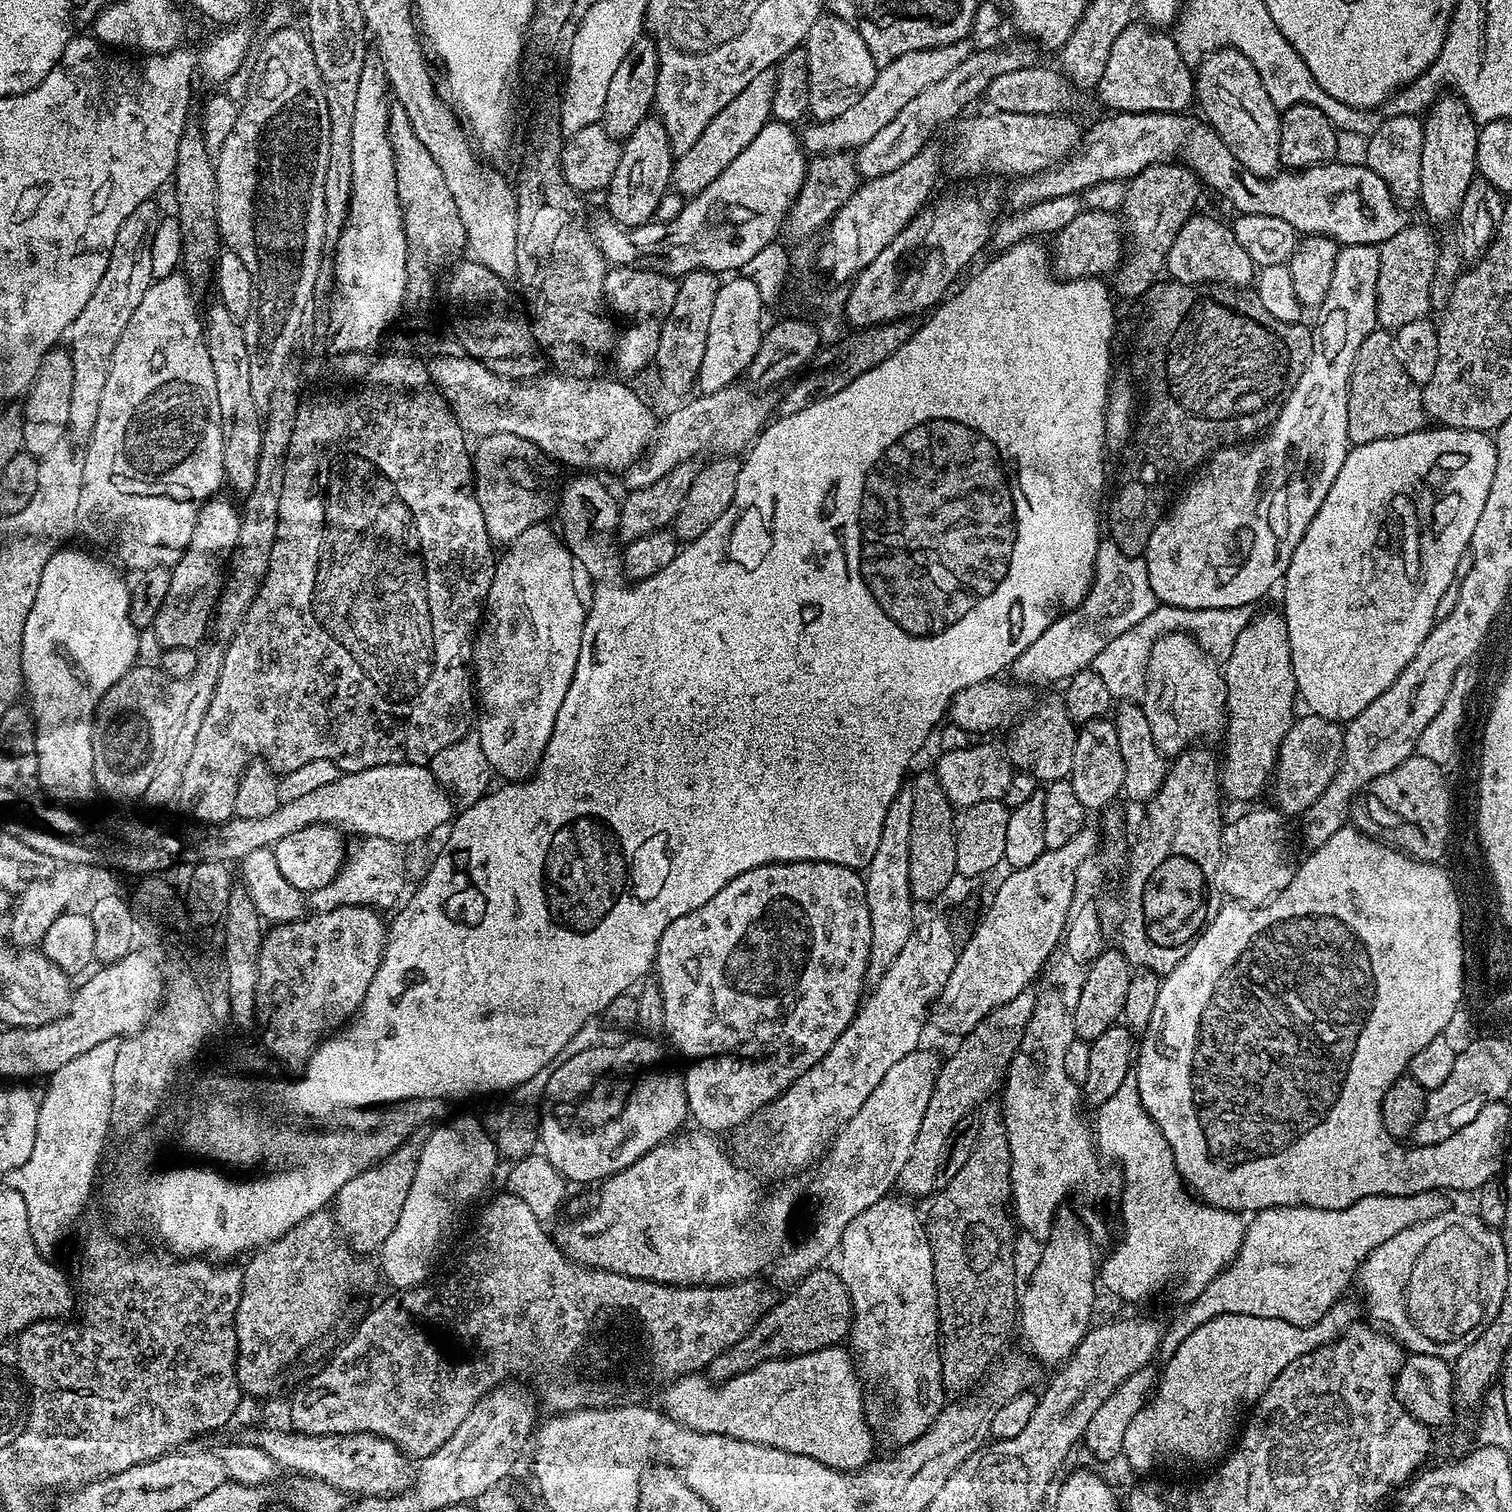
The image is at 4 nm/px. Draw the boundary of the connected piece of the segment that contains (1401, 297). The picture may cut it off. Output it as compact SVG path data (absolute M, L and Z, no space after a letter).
M1409 223L1408 227L1398 230L1394 238L1379 245L1376 323L1381 329L1407 326L1409 322L1425 319L1433 311L1430 286L1434 282L1438 236L1427 228L1427 223L1424 224Z

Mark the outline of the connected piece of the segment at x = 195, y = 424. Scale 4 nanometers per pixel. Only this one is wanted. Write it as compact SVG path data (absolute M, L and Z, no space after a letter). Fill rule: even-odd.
M164 276L153 279L152 285L142 294L142 302L134 309L130 322L126 322L126 330L118 338L118 346L114 346L114 354L110 362L110 374L106 374L106 386L102 389L102 403L98 406L98 422L94 422L94 430L86 442L88 448L82 452L82 495L78 498L78 518L76 526L79 535L93 540L96 544L116 544L116 552L120 555L119 563L128 564L132 568L149 568L155 564L169 566L180 559L180 555L190 546L190 534L194 534L194 522L198 522L198 514L202 506L211 496L217 495L225 483L222 466L222 413L218 407L218 389L214 379L214 362L210 362L210 350L204 341L204 322L201 313L196 313L196 304L192 301L193 285L187 276Z

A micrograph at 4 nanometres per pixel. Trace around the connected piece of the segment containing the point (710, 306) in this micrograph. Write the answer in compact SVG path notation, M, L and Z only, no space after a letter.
M687 272L679 277L678 298L674 298L674 307L662 326L662 338L658 338L658 354L654 361L660 367L660 380L672 392L688 392L694 388L698 370L702 366L702 354L706 354L706 333L710 330L710 314L714 311L714 298L718 298L721 277L715 272Z

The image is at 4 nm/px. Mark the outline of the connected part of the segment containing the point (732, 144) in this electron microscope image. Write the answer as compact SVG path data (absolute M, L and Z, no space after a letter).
M770 67L758 74L758 78L753 78L750 86L746 86L746 90L742 90L734 102L722 106L722 110L710 118L710 126L702 130L698 142L694 142L690 150L675 157L672 170L675 191L684 198L691 198L706 190L706 186L710 186L710 182L714 182L714 178L718 178L718 174L722 174L722 170L726 170L726 166L730 166L730 162L734 162L734 158L738 158L738 154L742 154L742 150L754 142L758 130L762 130L762 126L766 126L772 116L775 89L776 68Z

